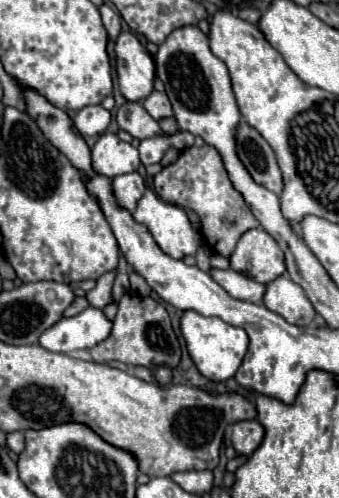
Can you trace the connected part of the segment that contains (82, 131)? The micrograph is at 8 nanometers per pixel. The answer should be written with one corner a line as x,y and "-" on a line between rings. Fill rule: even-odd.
84,107
72,117
72,125
80,137
90,137
104,133
110,119
110,111
104,107

